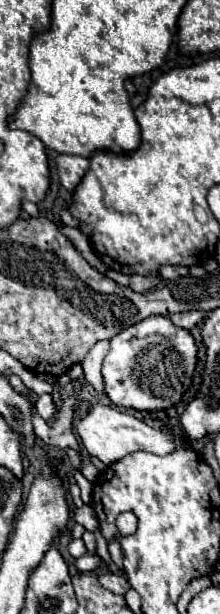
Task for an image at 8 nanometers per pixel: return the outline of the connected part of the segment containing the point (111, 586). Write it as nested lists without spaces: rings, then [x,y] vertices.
[[[112,572],[98,574],[98,582],[100,582],[104,588],[108,588],[110,592],[114,592],[114,594],[126,594],[126,590],[130,588],[126,576],[116,576],[116,574],[112,574]]]

